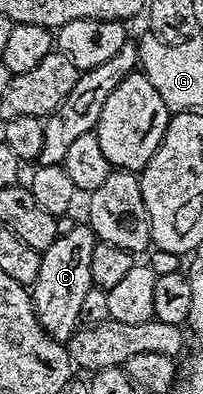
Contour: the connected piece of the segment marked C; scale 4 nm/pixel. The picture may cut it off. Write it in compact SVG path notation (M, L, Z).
M82 222L76 224L75 227L68 228L67 231L65 228L58 234L56 241L52 241L52 245L48 245L48 249L42 252L40 273L32 284L32 298L34 300L34 312L38 314L40 325L53 339L69 340L71 333L79 326L80 304L84 302L88 289L94 286L92 281L92 249L95 242L94 230L85 222Z

